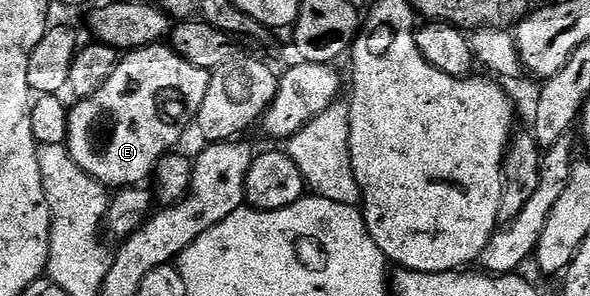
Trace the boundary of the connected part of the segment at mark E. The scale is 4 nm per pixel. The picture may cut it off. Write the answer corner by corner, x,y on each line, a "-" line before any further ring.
165,43
137,48
121,57
112,72
112,78
87,100
78,100
70,108
68,138
65,146
72,154
76,166
110,190
137,188
155,175
158,164
169,152
179,147
189,128
195,127
200,106
204,106
204,94
208,94
212,73
200,66
192,66
180,54

